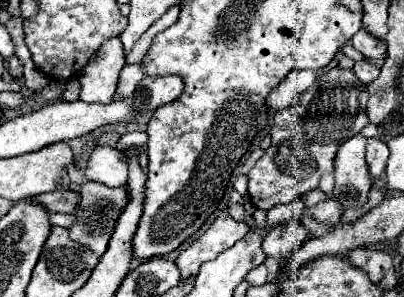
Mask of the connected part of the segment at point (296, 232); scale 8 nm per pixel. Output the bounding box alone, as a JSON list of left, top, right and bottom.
[262,220,308,258]

